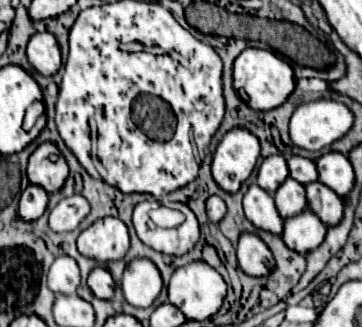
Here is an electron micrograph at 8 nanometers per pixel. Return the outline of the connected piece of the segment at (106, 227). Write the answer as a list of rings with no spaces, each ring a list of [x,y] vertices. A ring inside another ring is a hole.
[[[101,218],[81,232],[77,248],[83,256],[97,262],[121,260],[129,250],[129,230],[117,218]]]

